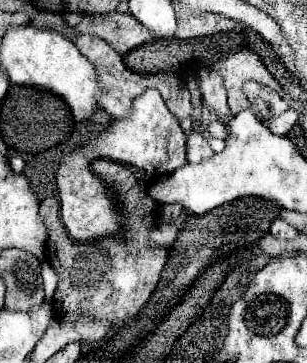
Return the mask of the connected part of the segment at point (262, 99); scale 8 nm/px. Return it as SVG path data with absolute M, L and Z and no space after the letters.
M247 82L247 90L245 90L249 102L255 106L257 104L257 112L269 120L273 116L279 116L281 112L285 112L289 108L289 104L271 88L263 86L263 84L255 84L255 82Z

